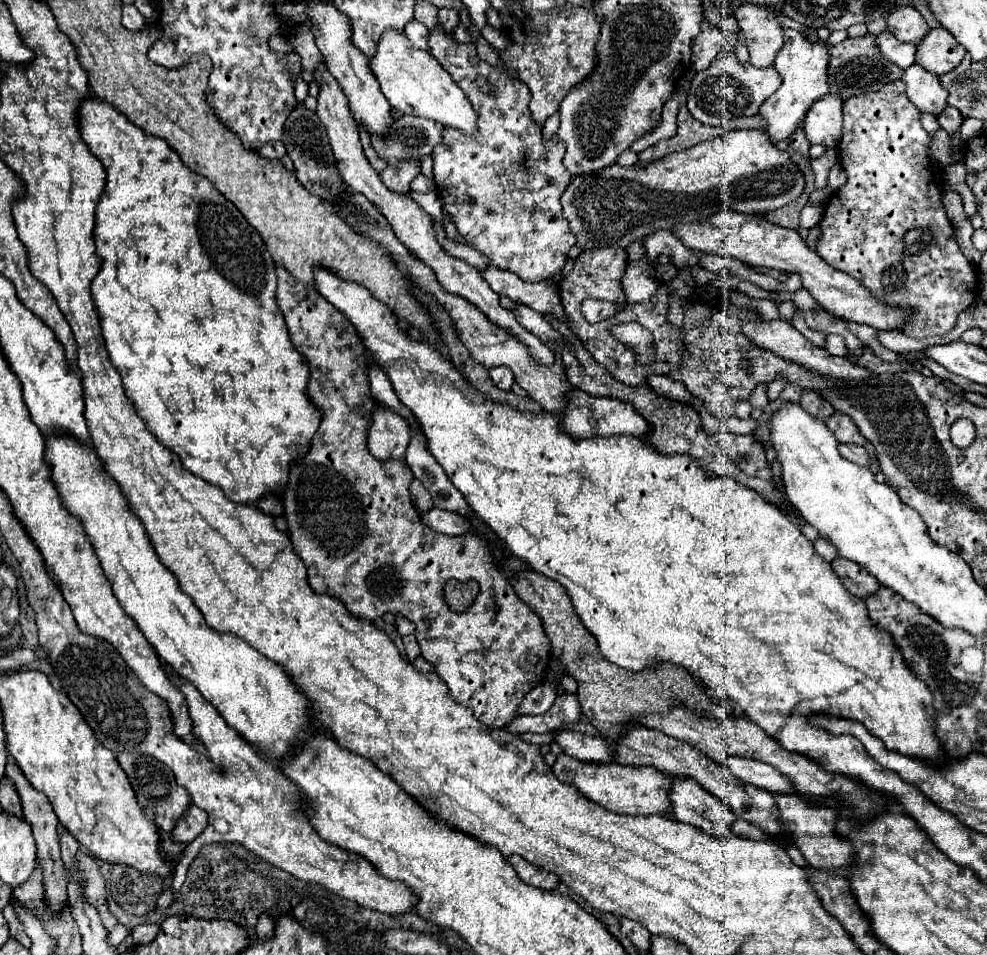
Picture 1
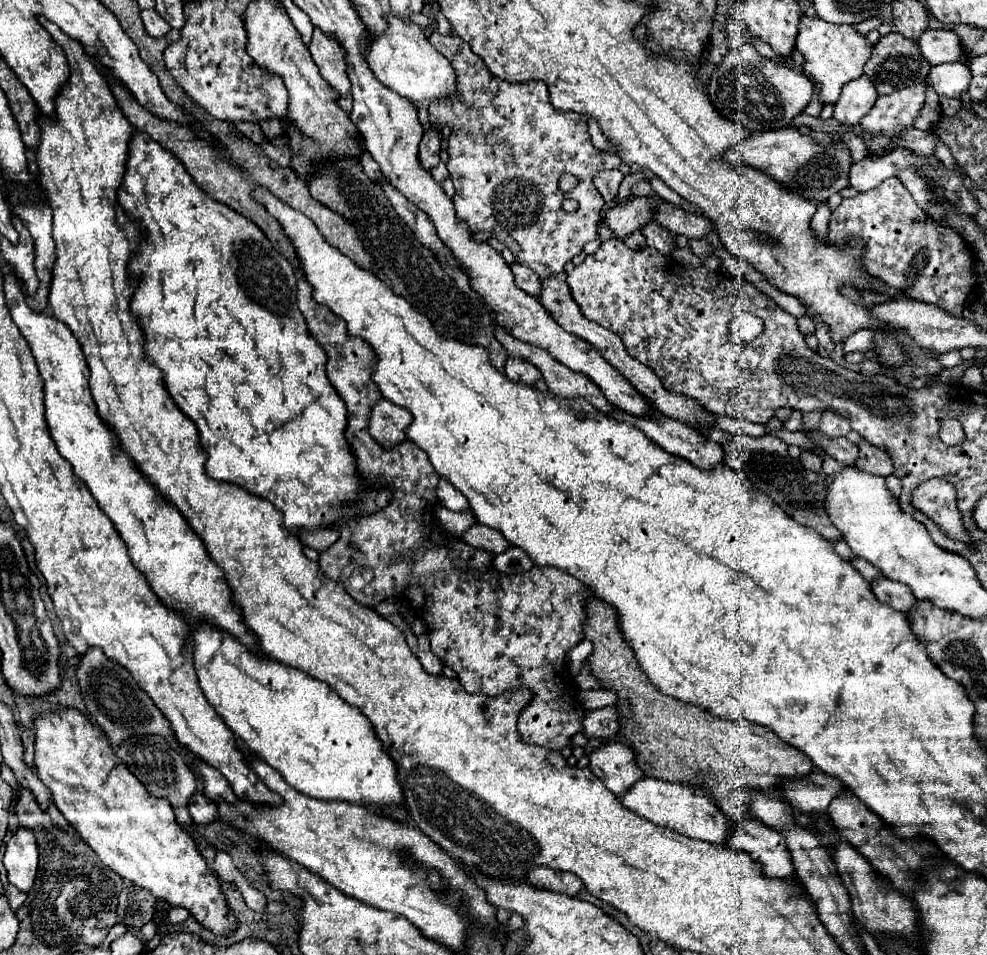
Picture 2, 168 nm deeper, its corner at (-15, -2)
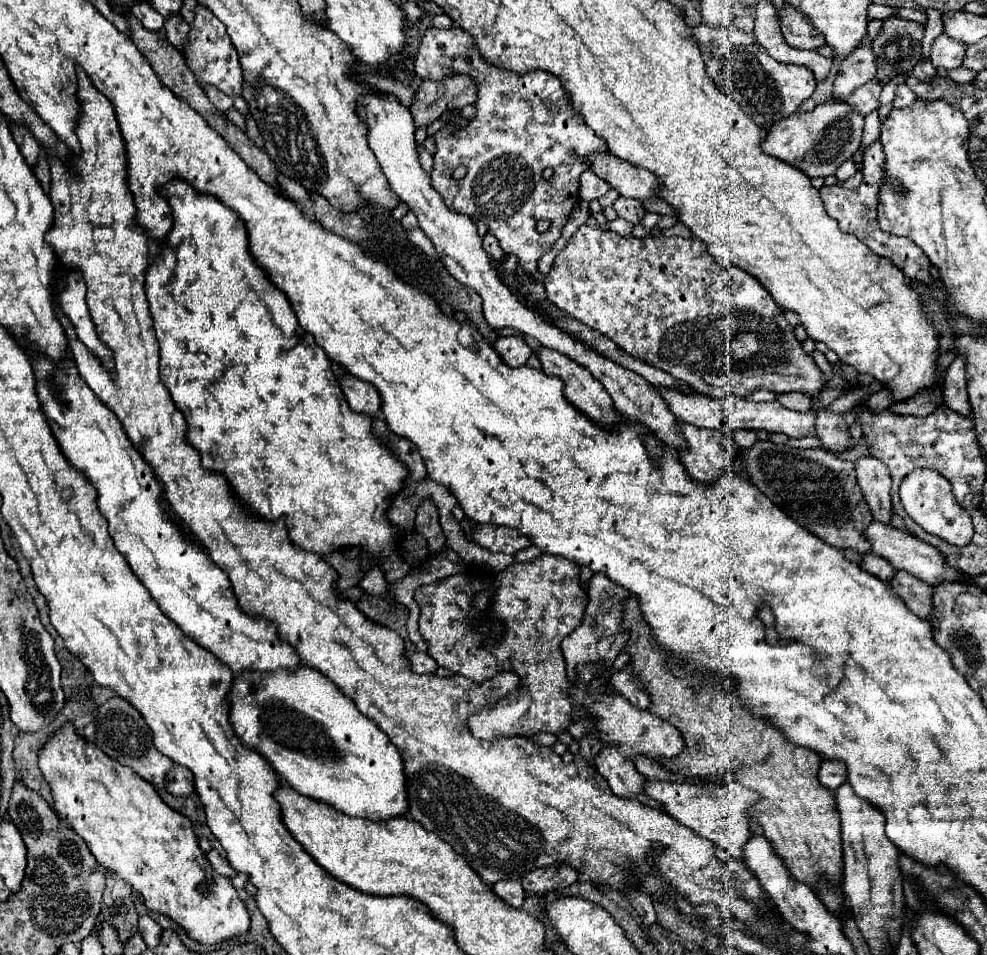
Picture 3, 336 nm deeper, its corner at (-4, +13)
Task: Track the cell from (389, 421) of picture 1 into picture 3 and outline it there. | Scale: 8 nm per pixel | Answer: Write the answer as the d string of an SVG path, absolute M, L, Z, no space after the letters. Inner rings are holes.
M350 373L340 377L338 381L340 381L342 393L346 395L348 405L350 405L352 411L366 413L370 417L378 415L378 411L380 411L380 395L370 383L362 381L362 379L358 379L358 377L350 375Z

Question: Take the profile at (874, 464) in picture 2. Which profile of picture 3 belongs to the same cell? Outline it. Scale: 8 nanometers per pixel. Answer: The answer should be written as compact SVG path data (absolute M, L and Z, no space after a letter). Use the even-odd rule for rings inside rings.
M864 457L856 461L856 473L858 485L862 489L866 503L870 505L872 517L880 523L892 525L892 497L890 497L892 481L888 467L874 457Z

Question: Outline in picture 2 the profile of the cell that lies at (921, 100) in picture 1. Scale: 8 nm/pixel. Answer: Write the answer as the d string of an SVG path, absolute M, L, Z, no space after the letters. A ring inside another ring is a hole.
M963 62L939 64L939 66L931 68L927 82L933 86L933 90L939 96L961 98L961 94L967 92L967 88L969 88L971 72L969 72L969 66Z

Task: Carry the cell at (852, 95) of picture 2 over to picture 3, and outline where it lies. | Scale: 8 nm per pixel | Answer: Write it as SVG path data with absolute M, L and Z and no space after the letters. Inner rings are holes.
M866 43L858 45L840 63L840 71L838 71L838 77L834 81L832 97L838 101L848 101L848 97L854 89L858 89L864 83L868 83L870 79L874 79L876 69L878 67L876 67L876 57L872 53L872 47Z

